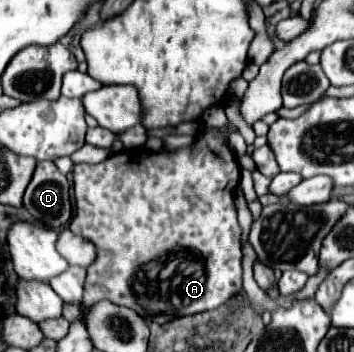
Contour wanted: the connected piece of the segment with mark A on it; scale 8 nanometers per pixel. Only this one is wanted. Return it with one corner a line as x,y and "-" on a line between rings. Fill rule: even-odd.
227,120
219,130
203,130
195,142
171,152
135,148
111,154
99,164
75,164
77,214
69,228
97,246
97,262
85,280
85,308
101,300
135,310
147,322
169,322
179,316
215,310
241,292
241,226
237,222
235,192
241,168
231,150
229,136
237,128

